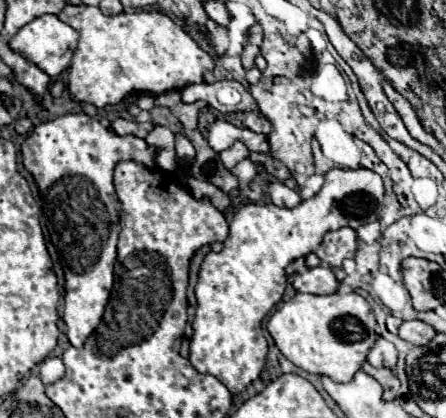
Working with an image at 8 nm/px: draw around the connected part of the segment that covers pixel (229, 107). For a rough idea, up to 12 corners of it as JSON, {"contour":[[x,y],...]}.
{"contour":[[235,80],[188,85],[182,103],[204,99],[222,115],[256,111]]}

